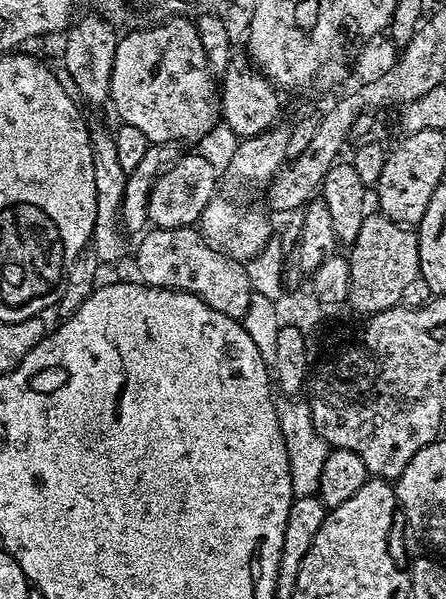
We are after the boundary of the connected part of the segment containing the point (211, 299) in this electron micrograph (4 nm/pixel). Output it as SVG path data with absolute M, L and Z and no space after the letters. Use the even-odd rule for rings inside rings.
M195 226L190 227L175 227L174 229L166 229L165 227L152 227L151 229L145 230L143 234L139 236L138 242L135 244L134 255L136 251L136 271L138 274L139 282L144 283L147 287L166 287L174 291L185 291L190 293L194 297L198 297L206 305L210 305L210 309L218 309L218 313L226 313L226 317L231 319L243 320L244 314L246 313L246 305L250 305L250 297L253 295L252 286L250 285L250 277L248 276L248 268L241 260L231 259L228 255L223 255L221 251L216 251L212 248L209 243L204 241L203 235L200 234L199 230Z

